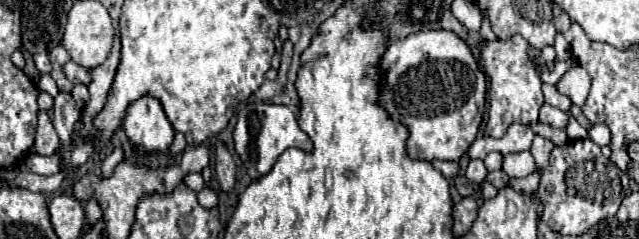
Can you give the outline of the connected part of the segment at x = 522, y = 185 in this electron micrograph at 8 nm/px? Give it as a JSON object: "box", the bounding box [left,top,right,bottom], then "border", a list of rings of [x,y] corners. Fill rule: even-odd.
{"box":[509,171,539,193],"border":[[[533,171],[531,175],[527,177],[521,177],[521,179],[509,179],[509,185],[515,189],[515,191],[525,191],[525,193],[533,193],[537,191],[537,185],[539,185],[539,173]]]}

